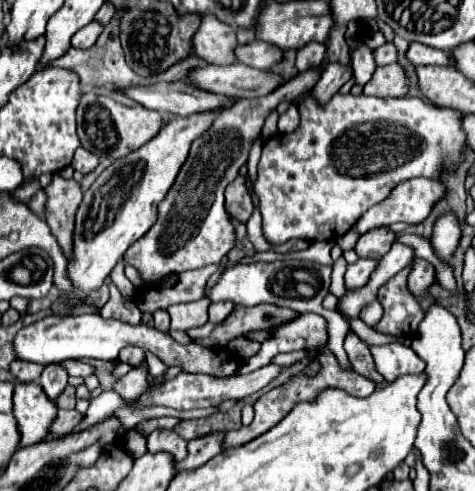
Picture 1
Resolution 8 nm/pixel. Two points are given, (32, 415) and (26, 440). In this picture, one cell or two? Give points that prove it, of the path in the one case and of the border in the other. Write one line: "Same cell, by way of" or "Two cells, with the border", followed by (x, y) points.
Same cell, by way of (31, 426)

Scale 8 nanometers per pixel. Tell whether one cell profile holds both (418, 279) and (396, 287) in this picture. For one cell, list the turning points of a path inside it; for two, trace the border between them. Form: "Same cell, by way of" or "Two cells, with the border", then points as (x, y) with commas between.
Two cells, with the border (412, 263), (412, 270), (408, 277), (407, 288), (408, 293), (411, 293), (412, 297), (416, 301), (419, 301)

